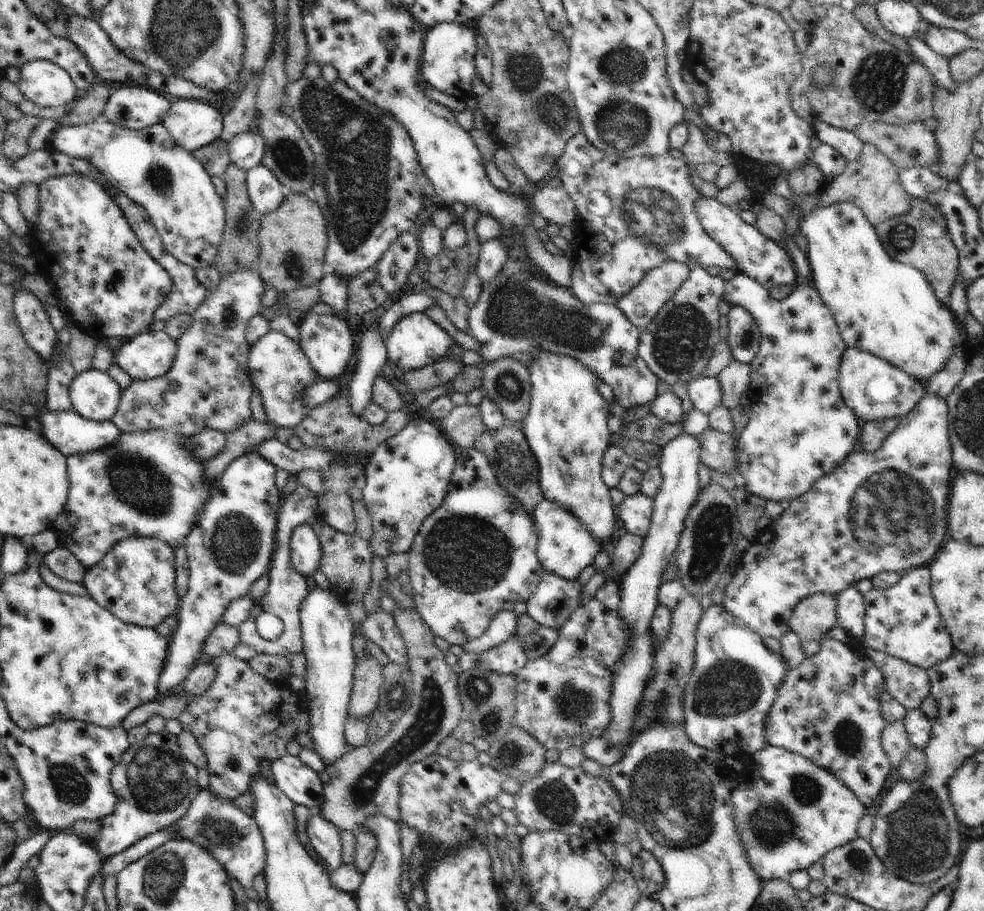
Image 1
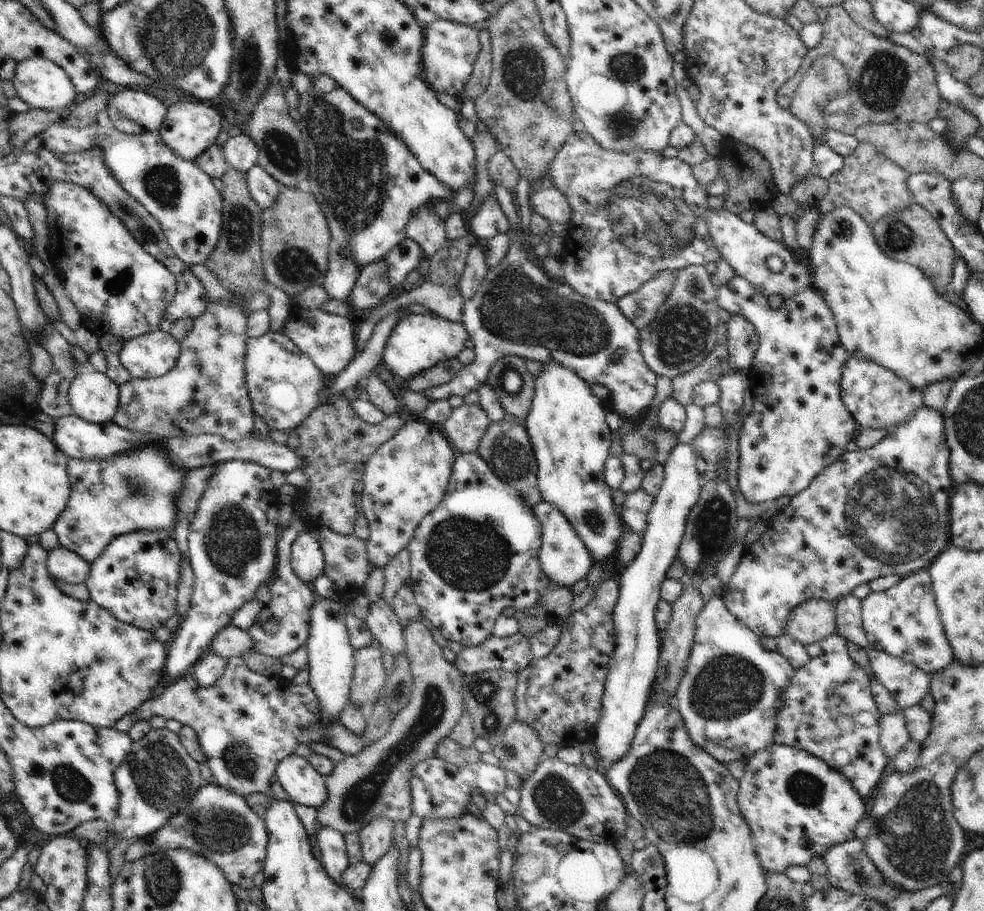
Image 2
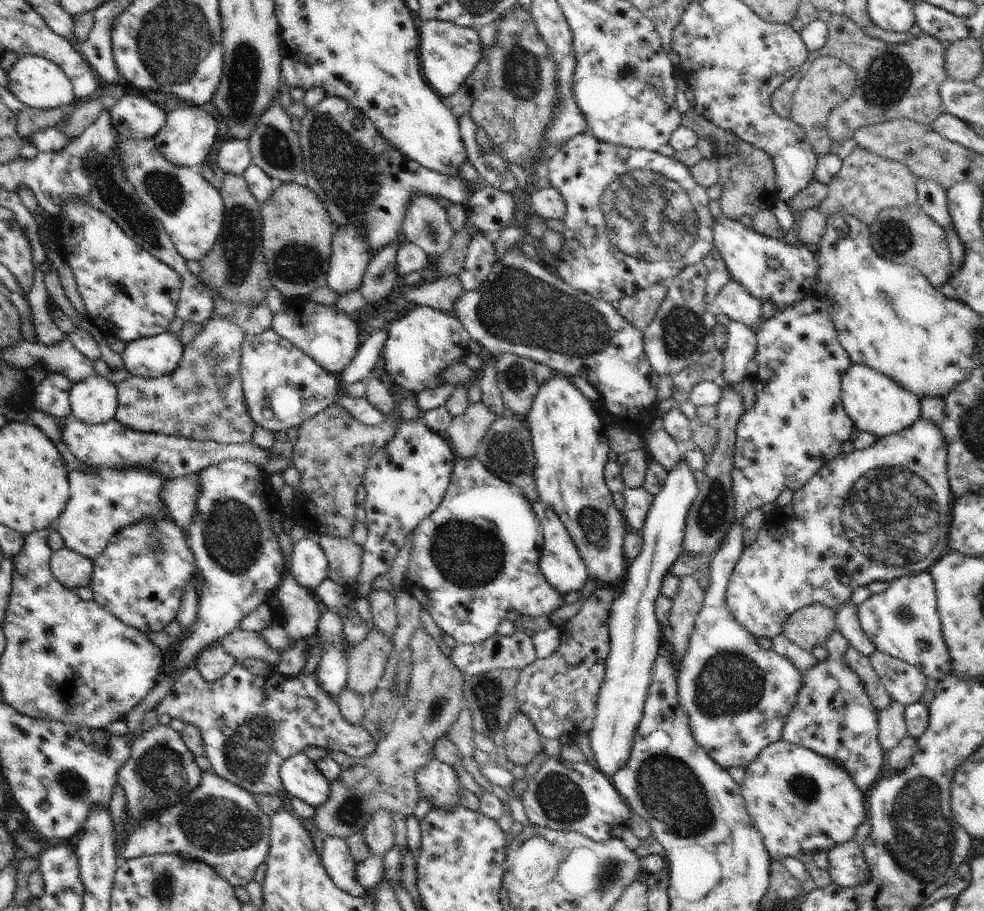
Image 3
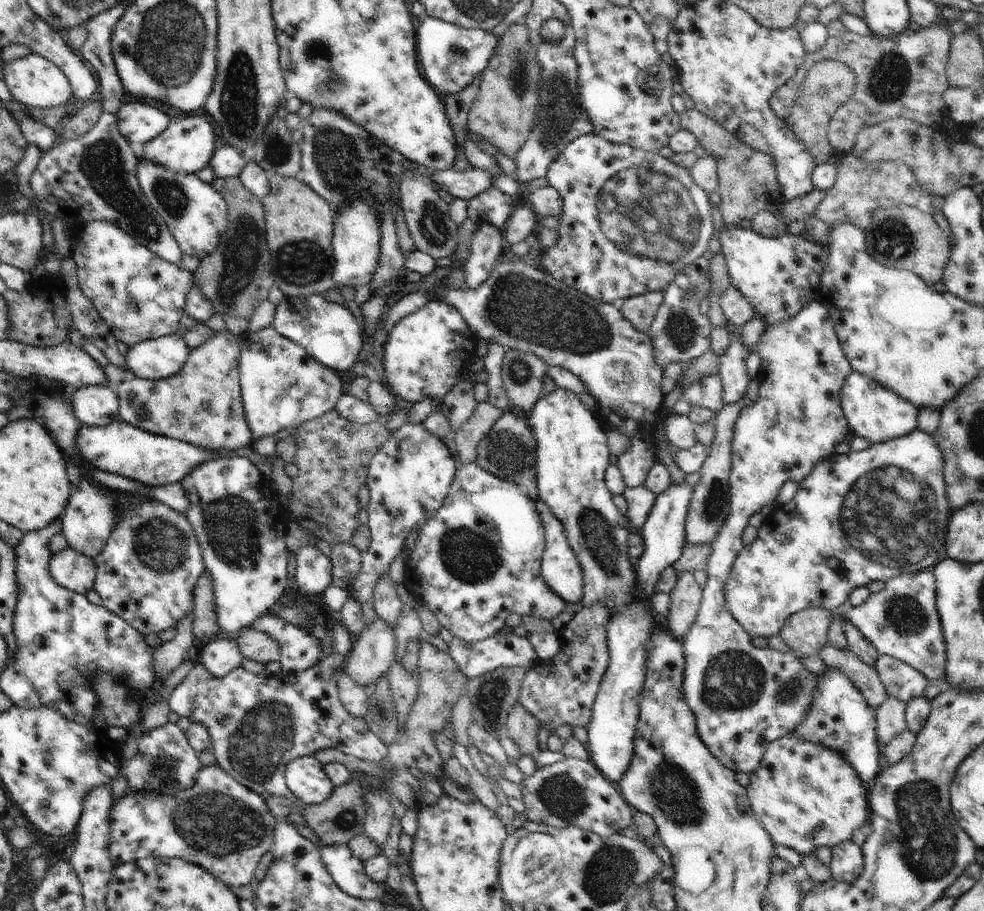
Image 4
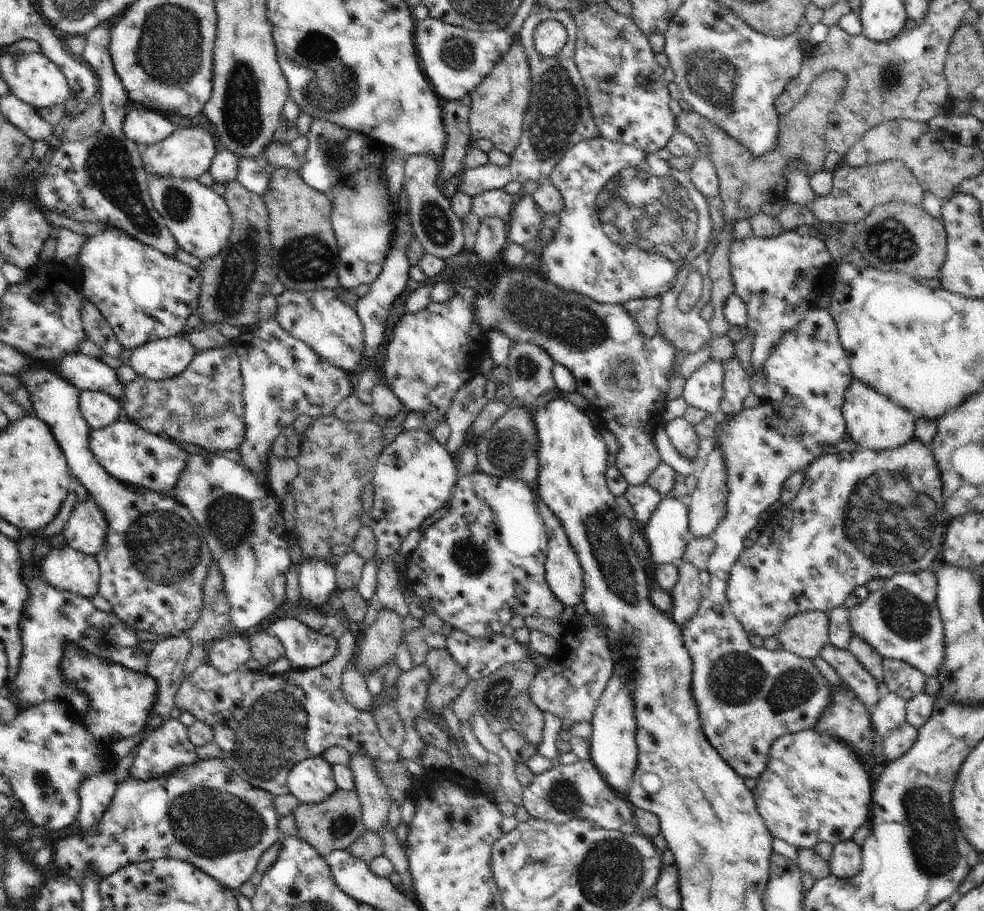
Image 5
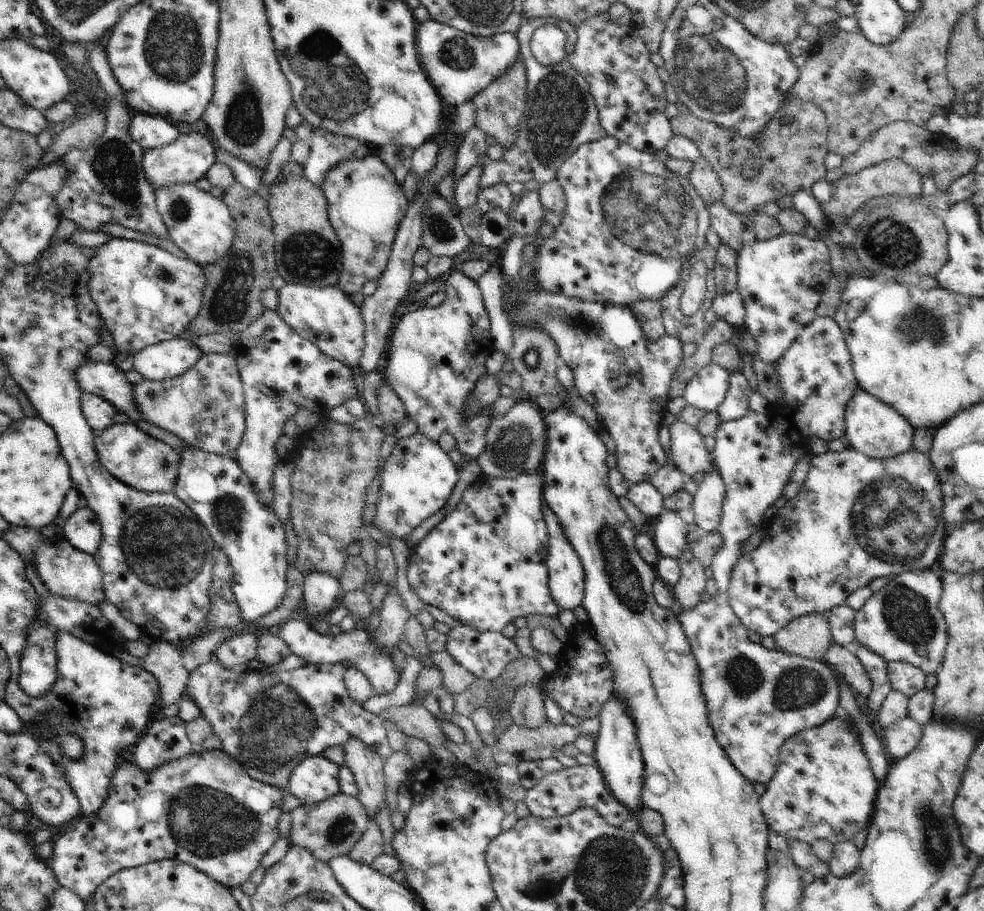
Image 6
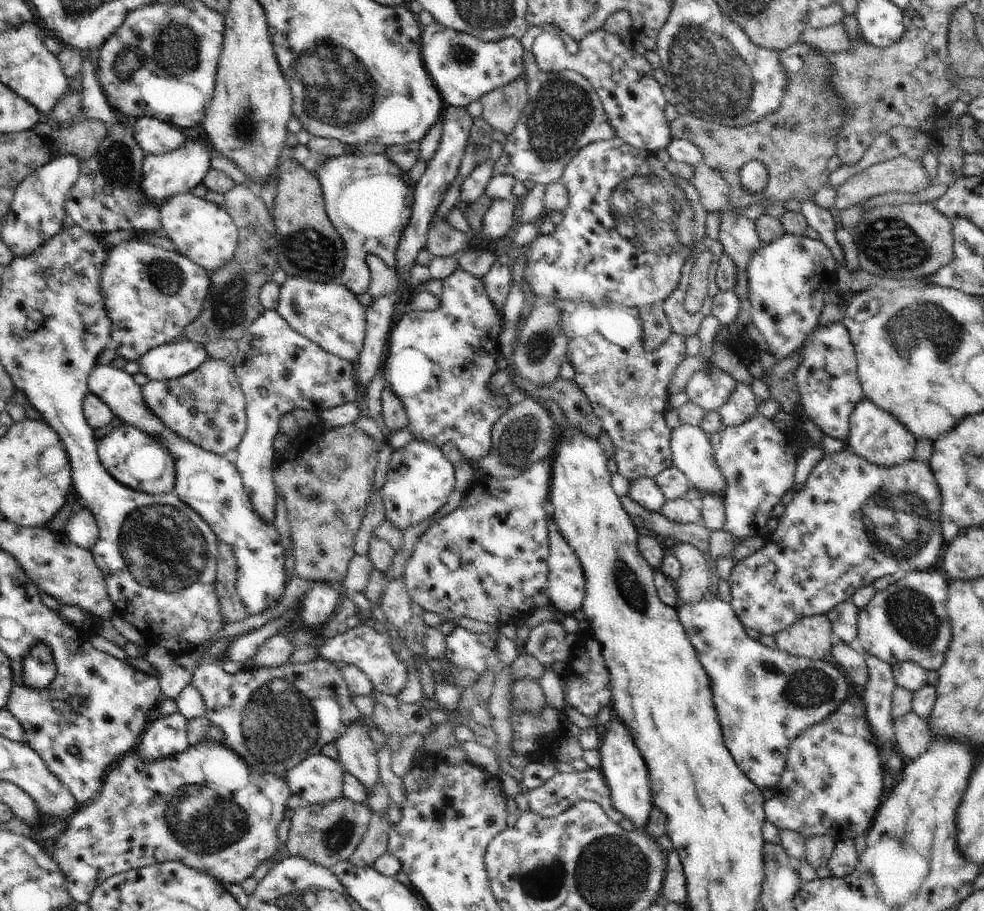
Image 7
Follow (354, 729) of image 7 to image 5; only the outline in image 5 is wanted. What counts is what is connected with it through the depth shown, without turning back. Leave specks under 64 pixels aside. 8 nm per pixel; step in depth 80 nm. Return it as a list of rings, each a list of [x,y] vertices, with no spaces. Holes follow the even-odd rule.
[[[354,754],[350,767],[355,792],[358,794],[366,830],[381,834],[388,823],[388,812],[392,806],[391,796],[382,782],[382,776],[374,768],[374,760],[362,754]]]

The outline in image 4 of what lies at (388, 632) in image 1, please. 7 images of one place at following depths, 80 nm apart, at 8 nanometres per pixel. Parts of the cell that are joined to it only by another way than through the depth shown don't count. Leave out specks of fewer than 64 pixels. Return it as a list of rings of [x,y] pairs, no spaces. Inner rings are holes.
[[[384,574],[376,584],[372,596],[376,616],[378,619],[384,620],[386,624],[390,624],[392,628],[395,628],[403,606],[400,596],[396,592],[396,585],[388,574]]]

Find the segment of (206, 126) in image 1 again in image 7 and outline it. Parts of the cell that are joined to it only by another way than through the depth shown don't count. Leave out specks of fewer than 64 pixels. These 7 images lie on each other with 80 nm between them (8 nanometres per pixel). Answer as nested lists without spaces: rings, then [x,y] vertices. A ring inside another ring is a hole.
[[[187,140],[184,146],[163,155],[149,154],[143,158],[141,190],[147,201],[159,208],[170,197],[190,193],[190,190],[202,182],[210,170],[211,152],[196,140]]]

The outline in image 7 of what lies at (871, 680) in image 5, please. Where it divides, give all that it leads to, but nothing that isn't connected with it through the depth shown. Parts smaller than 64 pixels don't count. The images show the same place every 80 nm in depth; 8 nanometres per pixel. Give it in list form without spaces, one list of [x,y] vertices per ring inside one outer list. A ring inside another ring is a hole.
[[[835,641],[830,656],[834,658],[834,664],[840,668],[846,678],[856,686],[866,686],[869,679],[869,670],[865,655],[858,653],[848,643]]]

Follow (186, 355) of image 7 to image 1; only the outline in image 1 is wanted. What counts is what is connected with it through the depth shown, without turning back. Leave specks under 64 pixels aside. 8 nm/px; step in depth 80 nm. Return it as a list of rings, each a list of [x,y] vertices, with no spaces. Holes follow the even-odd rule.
[[[148,330],[129,339],[114,354],[114,360],[133,380],[163,377],[172,368],[177,341],[166,331]]]

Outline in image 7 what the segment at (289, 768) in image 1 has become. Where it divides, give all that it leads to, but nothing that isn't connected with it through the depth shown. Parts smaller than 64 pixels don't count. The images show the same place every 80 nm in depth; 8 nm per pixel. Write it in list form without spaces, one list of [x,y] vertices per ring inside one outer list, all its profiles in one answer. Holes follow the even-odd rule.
[[[321,752],[291,768],[285,779],[294,795],[308,805],[321,806],[343,795],[343,764]]]

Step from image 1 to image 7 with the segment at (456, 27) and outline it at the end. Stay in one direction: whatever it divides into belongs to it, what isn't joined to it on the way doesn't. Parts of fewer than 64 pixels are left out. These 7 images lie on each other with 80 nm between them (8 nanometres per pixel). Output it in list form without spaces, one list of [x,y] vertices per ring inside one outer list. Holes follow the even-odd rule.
[[[434,22],[422,28],[420,42],[422,62],[447,106],[466,108],[494,88],[506,86],[514,82],[514,78],[525,74],[524,47],[514,36],[508,36],[498,42],[486,42]]]

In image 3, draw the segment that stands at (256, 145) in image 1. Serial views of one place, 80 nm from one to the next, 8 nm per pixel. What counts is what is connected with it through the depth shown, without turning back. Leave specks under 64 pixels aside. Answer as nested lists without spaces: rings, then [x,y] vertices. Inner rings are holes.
[[[229,137],[215,150],[215,162],[226,174],[242,175],[253,163],[252,152],[246,140],[235,140]]]

